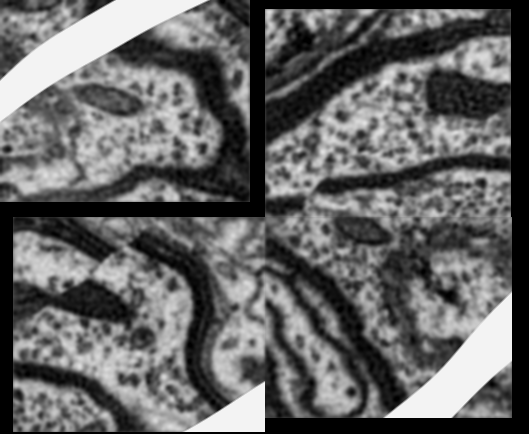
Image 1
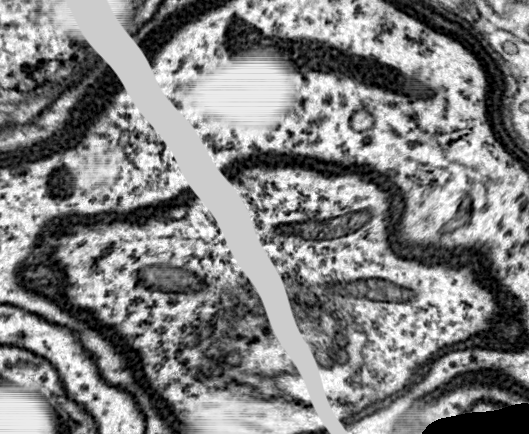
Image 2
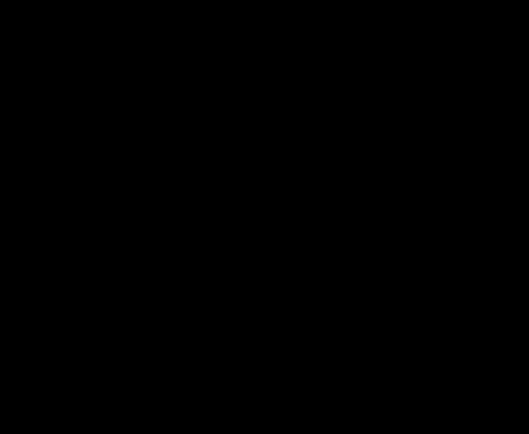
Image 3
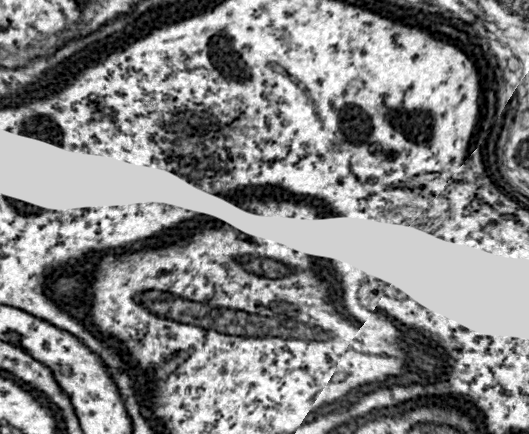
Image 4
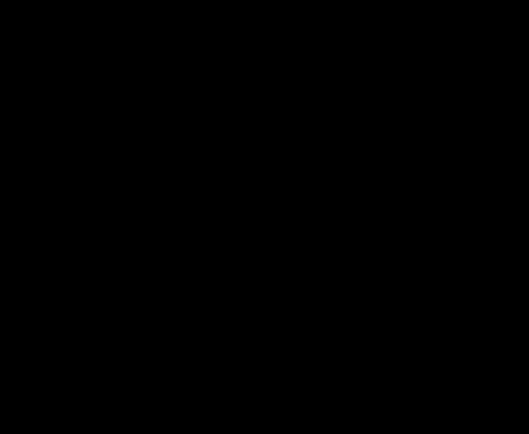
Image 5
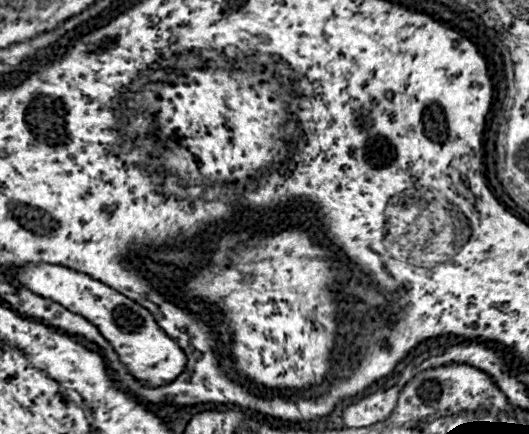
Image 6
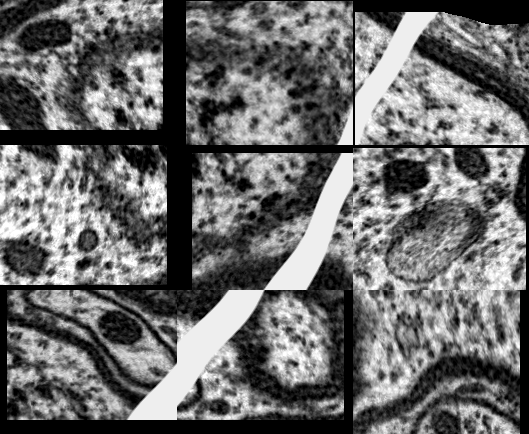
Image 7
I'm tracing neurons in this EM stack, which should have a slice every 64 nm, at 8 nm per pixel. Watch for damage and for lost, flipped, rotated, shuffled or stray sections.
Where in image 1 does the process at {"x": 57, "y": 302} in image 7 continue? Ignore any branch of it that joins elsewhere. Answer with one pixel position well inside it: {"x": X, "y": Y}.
{"x": 337, "y": 393}

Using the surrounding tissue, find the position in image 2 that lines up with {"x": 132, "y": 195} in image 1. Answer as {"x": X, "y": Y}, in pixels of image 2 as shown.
{"x": 440, "y": 381}

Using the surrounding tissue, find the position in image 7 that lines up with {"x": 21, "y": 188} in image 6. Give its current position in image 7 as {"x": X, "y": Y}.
{"x": 13, "y": 220}

